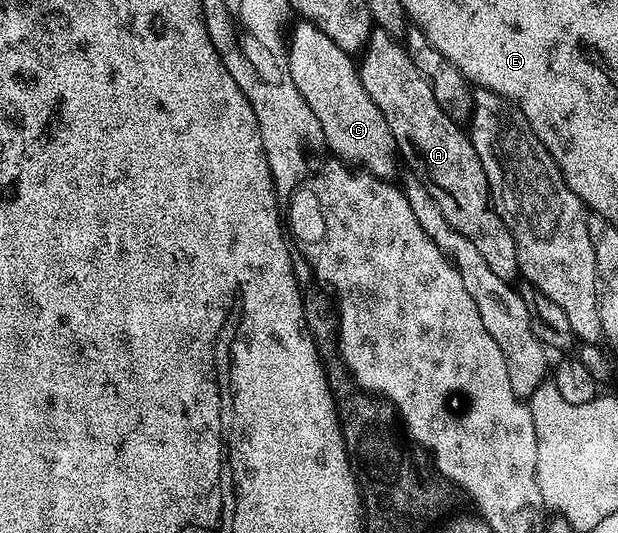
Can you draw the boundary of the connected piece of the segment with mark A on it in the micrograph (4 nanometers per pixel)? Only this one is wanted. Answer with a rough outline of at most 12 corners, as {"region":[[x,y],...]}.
{"region":[[374,29],[362,89],[399,158],[497,277],[514,237],[467,130],[403,42]]}

